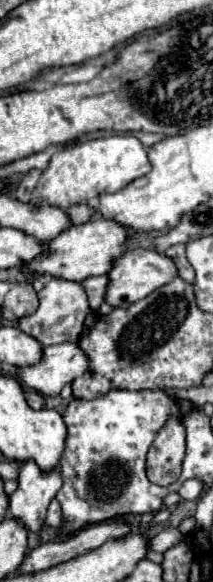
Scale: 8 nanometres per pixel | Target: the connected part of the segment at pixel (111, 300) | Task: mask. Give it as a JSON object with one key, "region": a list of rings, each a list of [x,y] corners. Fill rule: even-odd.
{"region":[[[126,249],[110,267],[108,271],[108,285],[104,301],[112,307],[128,307],[138,299],[144,299],[164,283],[168,283],[176,275],[176,267],[172,259],[168,259],[162,253],[150,251],[150,249]]]}

